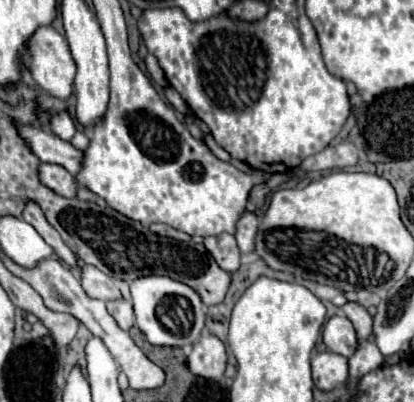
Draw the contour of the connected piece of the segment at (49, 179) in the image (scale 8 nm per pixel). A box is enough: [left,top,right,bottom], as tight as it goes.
[39,164,75,198]

